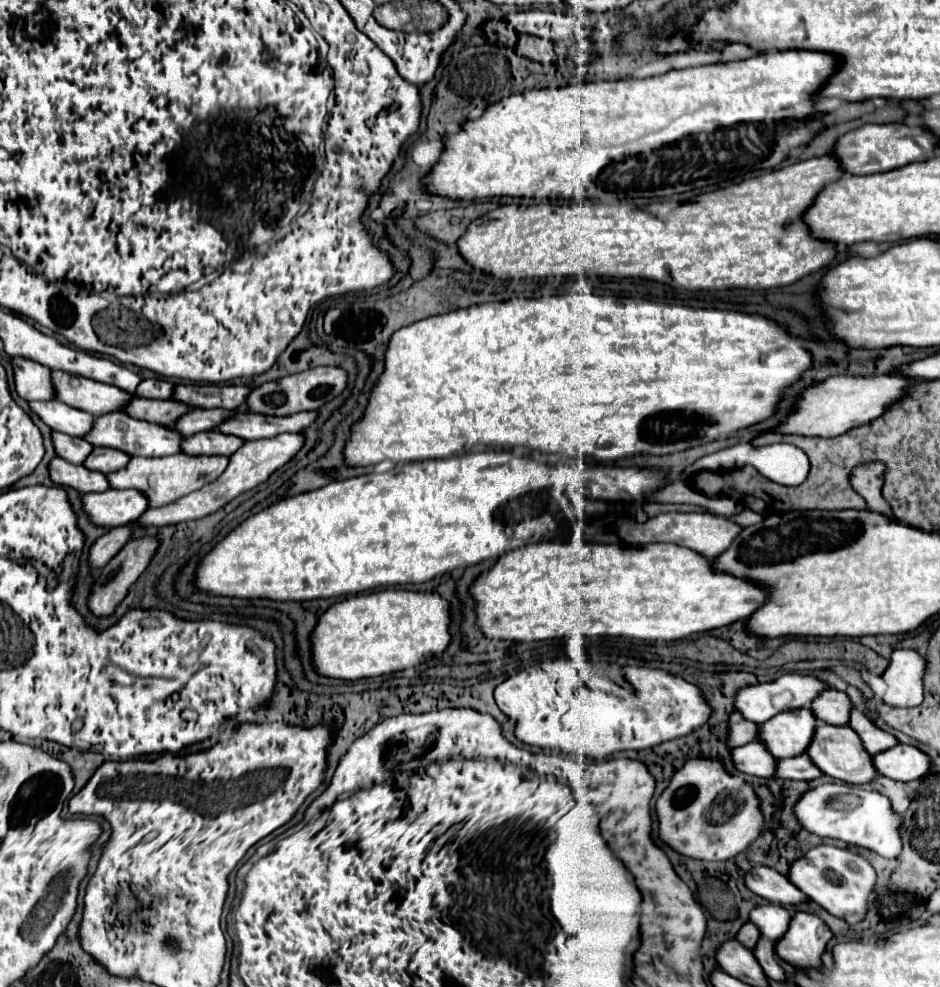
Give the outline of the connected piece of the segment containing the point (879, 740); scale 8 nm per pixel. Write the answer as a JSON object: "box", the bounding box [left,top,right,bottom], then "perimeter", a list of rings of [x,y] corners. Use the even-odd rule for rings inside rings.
{"box":[849,711,897,755],"perimeter":[[[853,711],[851,713],[851,723],[849,727],[853,727],[857,731],[857,735],[861,737],[865,749],[875,755],[879,751],[885,751],[885,749],[891,749],[893,745],[897,745],[897,737],[893,737],[891,733],[883,731],[881,727],[875,725],[875,721],[871,721],[865,713],[861,711]]]}

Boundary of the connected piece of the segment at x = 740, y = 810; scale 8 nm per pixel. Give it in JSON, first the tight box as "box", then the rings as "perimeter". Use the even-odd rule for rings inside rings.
{"box":[655,759,763,861],"perimeter":[[[689,759],[655,805],[659,837],[677,853],[701,861],[727,861],[745,853],[763,835],[759,795],[741,777],[725,771],[719,759]]]}

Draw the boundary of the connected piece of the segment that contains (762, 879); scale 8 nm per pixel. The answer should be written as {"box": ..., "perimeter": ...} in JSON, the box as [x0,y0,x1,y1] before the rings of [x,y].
{"box":[745,867,811,905],"perimeter":[[[769,867],[751,869],[745,877],[745,883],[753,893],[775,905],[801,905],[811,901],[785,875]]]}

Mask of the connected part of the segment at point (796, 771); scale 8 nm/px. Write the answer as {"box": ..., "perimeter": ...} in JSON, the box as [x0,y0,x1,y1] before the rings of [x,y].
{"box":[777,755,823,781],"perimeter":[[[797,755],[793,759],[783,759],[777,765],[777,777],[793,781],[813,781],[821,777],[823,771],[811,761],[809,755]]]}

